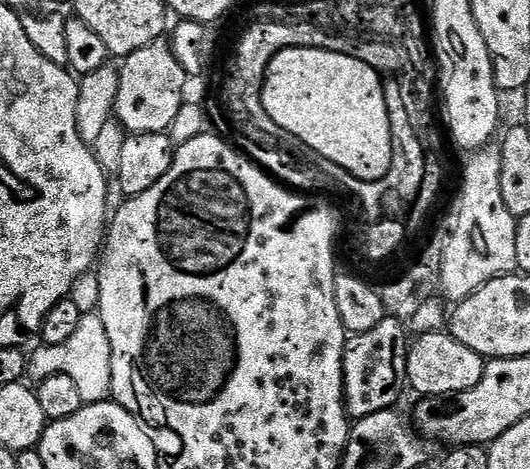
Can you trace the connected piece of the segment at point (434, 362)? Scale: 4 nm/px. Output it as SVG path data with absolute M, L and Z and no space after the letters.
M441 329L431 334L417 335L409 343L406 352L406 381L411 391L425 398L449 399L476 388L486 371L487 359L472 352L468 344L460 344L448 332Z

